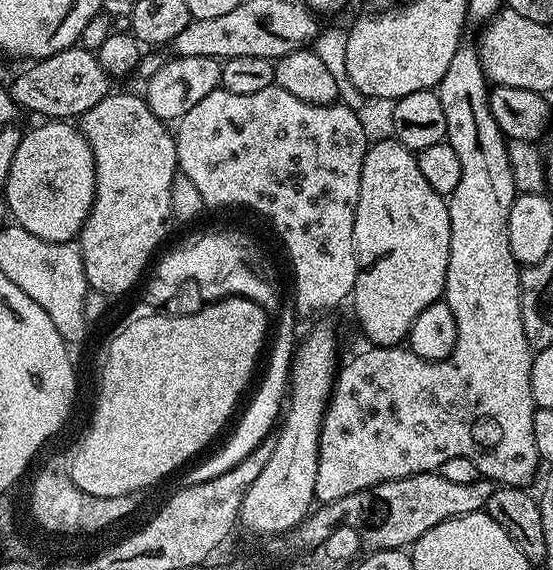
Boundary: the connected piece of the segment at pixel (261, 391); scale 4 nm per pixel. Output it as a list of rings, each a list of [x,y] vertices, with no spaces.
[[[281,307],[278,312],[280,321],[275,321],[274,336],[276,332],[276,341],[271,341],[270,352],[272,348],[272,357],[268,360],[268,369],[264,372],[264,381],[260,385],[255,385],[256,393],[252,396],[252,401],[248,404],[248,409],[244,413],[239,413],[238,419],[235,421],[236,429],[232,432],[232,437],[209,458],[205,464],[200,464],[197,468],[189,467],[187,469],[188,484],[197,484],[198,482],[206,482],[210,478],[218,478],[218,474],[226,474],[226,470],[230,470],[234,466],[238,466],[238,462],[242,462],[246,458],[246,454],[250,454],[250,450],[254,450],[267,436],[273,435],[274,429],[277,427],[278,421],[282,416],[282,405],[286,400],[286,389],[290,384],[290,369],[292,367],[292,357],[294,349],[298,344],[298,335],[296,336],[296,320],[298,321],[298,313],[295,307]]]

